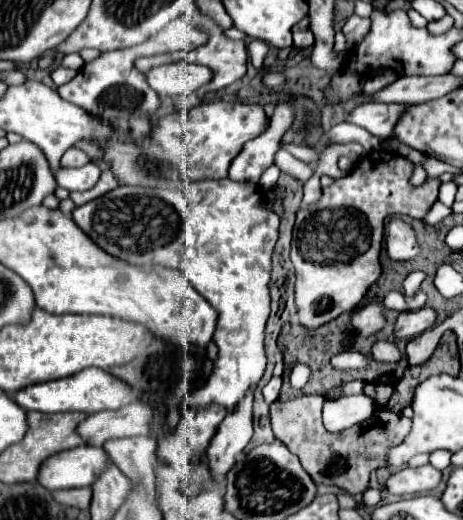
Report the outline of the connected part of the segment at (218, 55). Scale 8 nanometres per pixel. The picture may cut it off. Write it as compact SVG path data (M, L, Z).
M202 17L202 23L202 31L208 35L208 43L196 49L196 61L192 63L206 65L214 71L212 83L200 89L200 93L206 93L224 89L226 85L238 81L246 73L246 43L226 39L222 35L222 29L214 21Z

